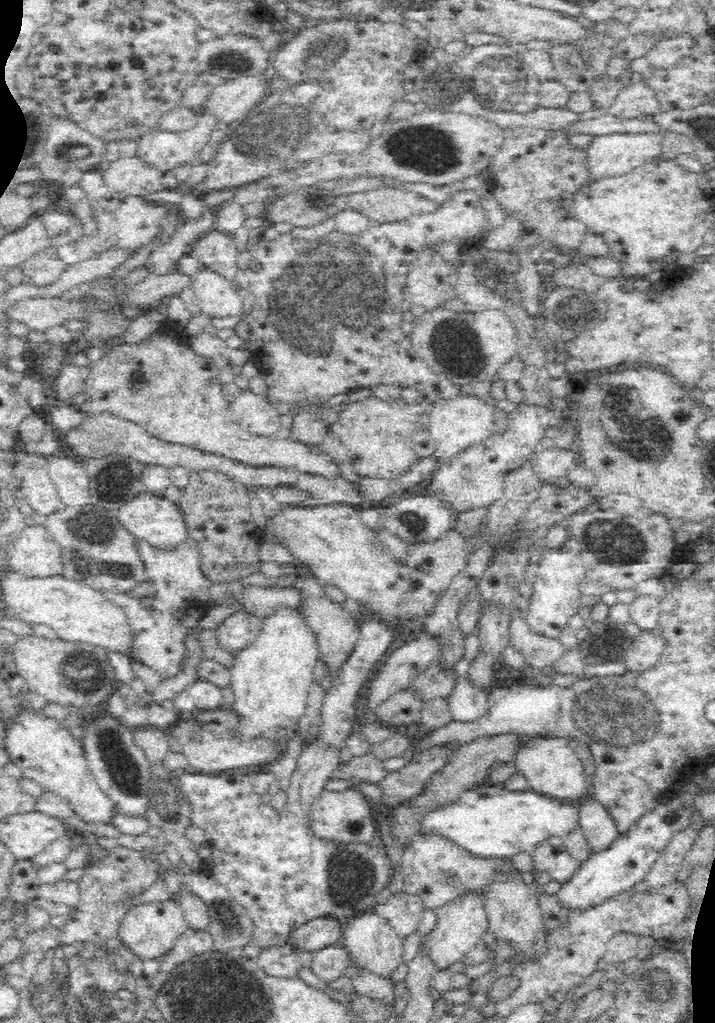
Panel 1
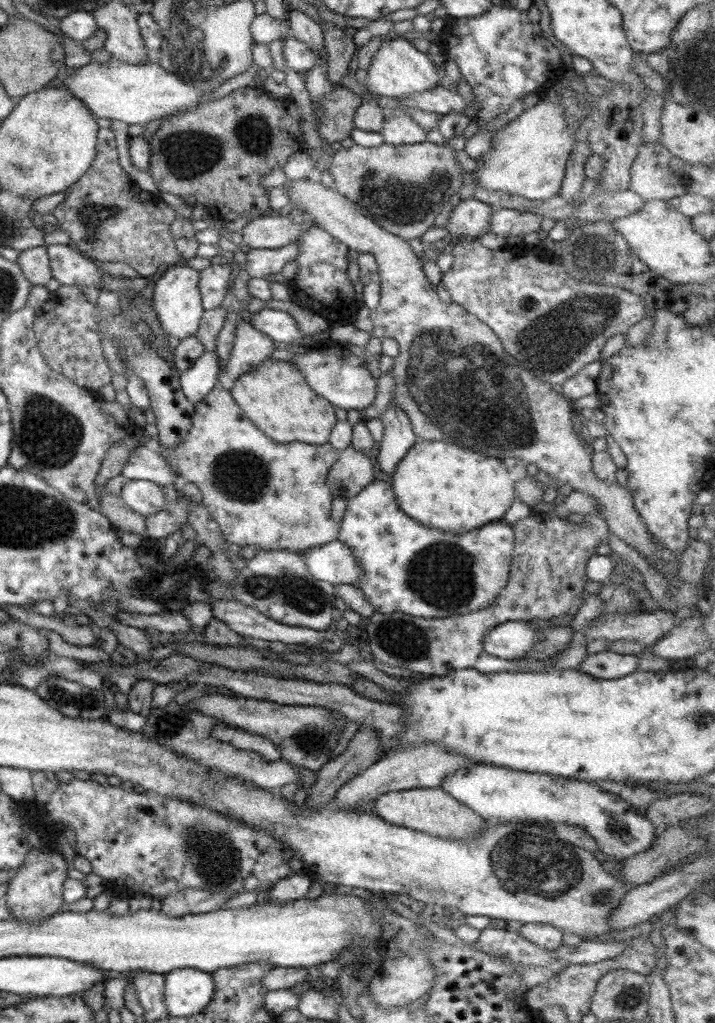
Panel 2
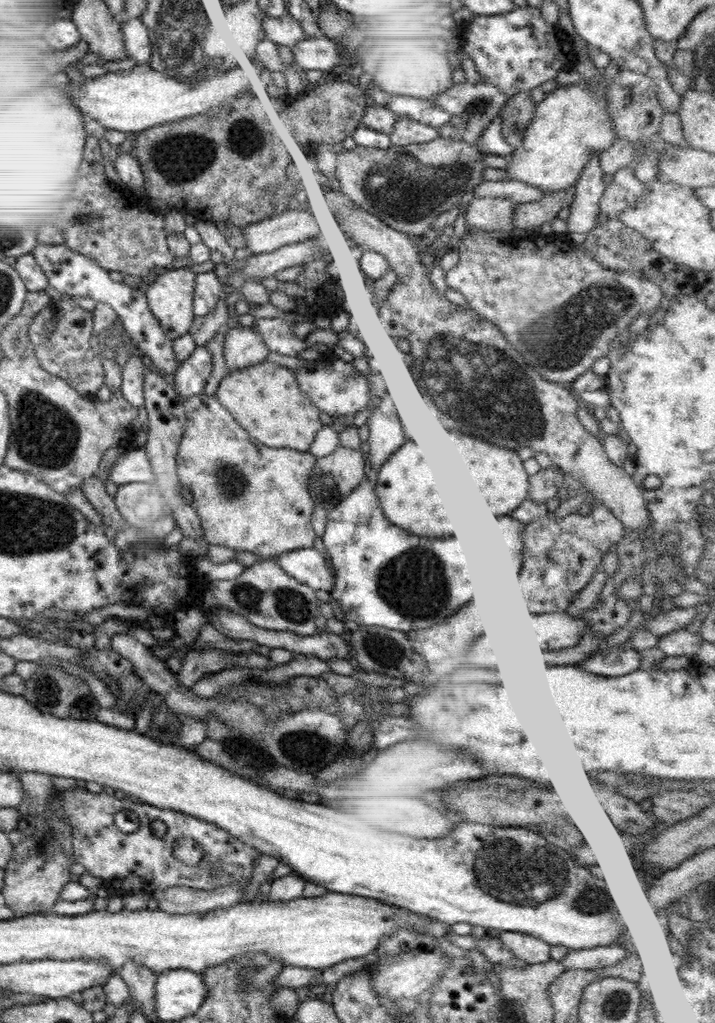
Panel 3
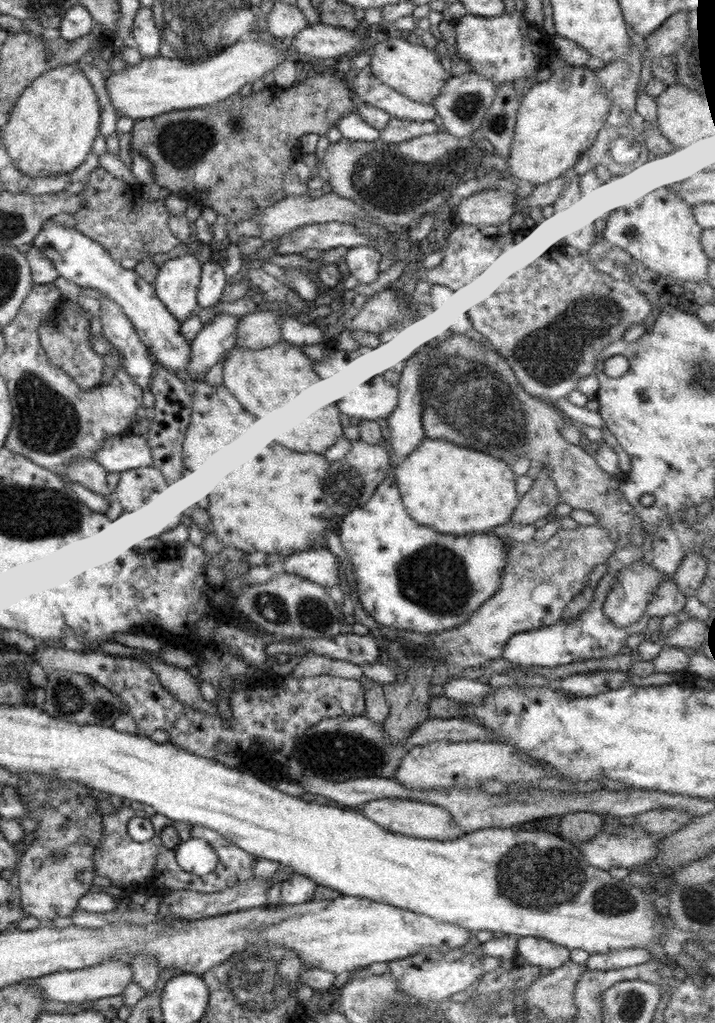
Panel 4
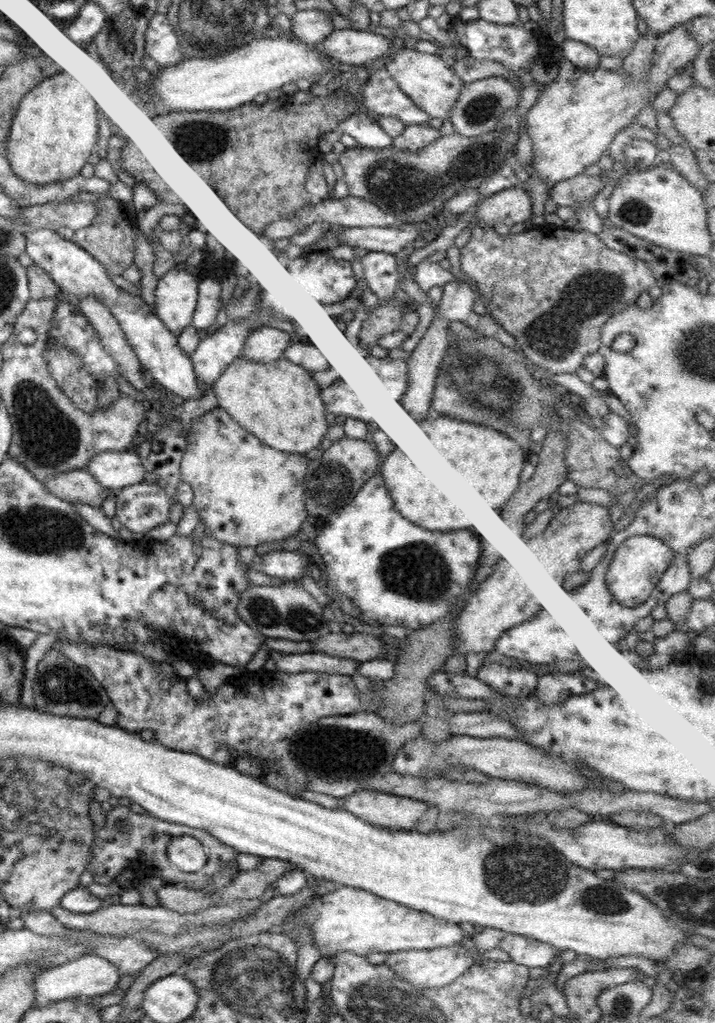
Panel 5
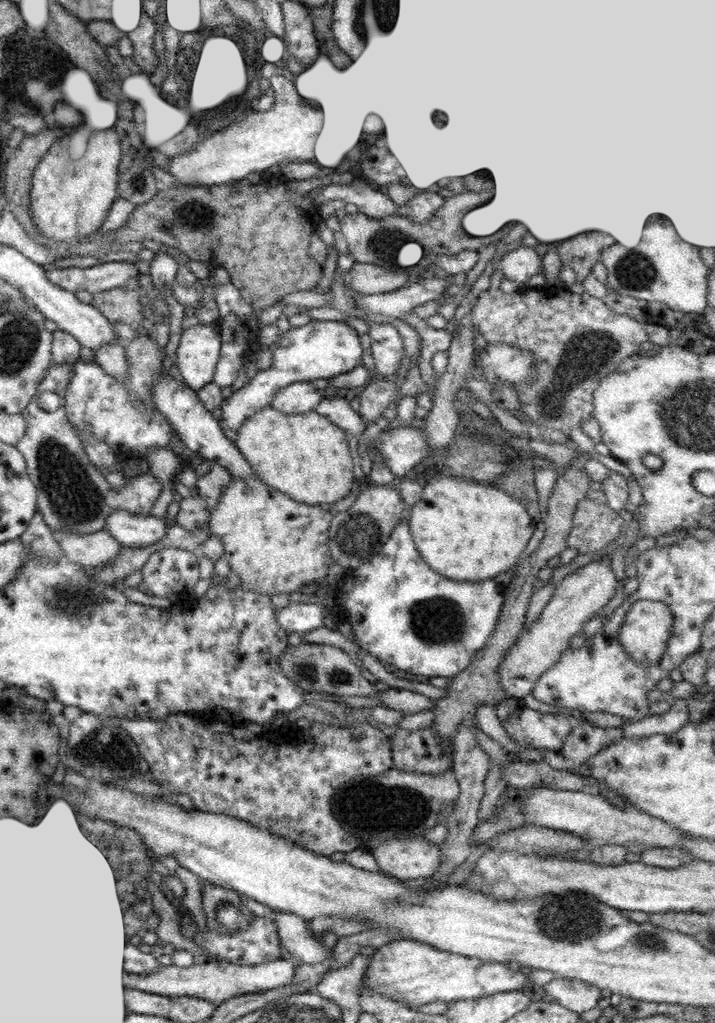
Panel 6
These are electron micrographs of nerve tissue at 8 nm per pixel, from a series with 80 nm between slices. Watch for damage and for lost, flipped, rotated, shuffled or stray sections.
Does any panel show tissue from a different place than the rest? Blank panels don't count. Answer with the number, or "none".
1

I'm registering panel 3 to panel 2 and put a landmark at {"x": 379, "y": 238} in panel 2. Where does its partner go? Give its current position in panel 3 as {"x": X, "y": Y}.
{"x": 386, "y": 235}

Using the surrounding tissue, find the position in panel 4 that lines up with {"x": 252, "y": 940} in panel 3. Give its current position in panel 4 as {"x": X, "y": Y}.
{"x": 259, "y": 943}

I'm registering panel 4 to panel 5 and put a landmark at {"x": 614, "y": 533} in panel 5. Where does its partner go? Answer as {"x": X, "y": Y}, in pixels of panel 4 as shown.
{"x": 607, "y": 556}

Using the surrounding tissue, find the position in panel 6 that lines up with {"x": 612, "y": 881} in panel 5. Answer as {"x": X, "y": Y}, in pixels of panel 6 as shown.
{"x": 655, "y": 924}

